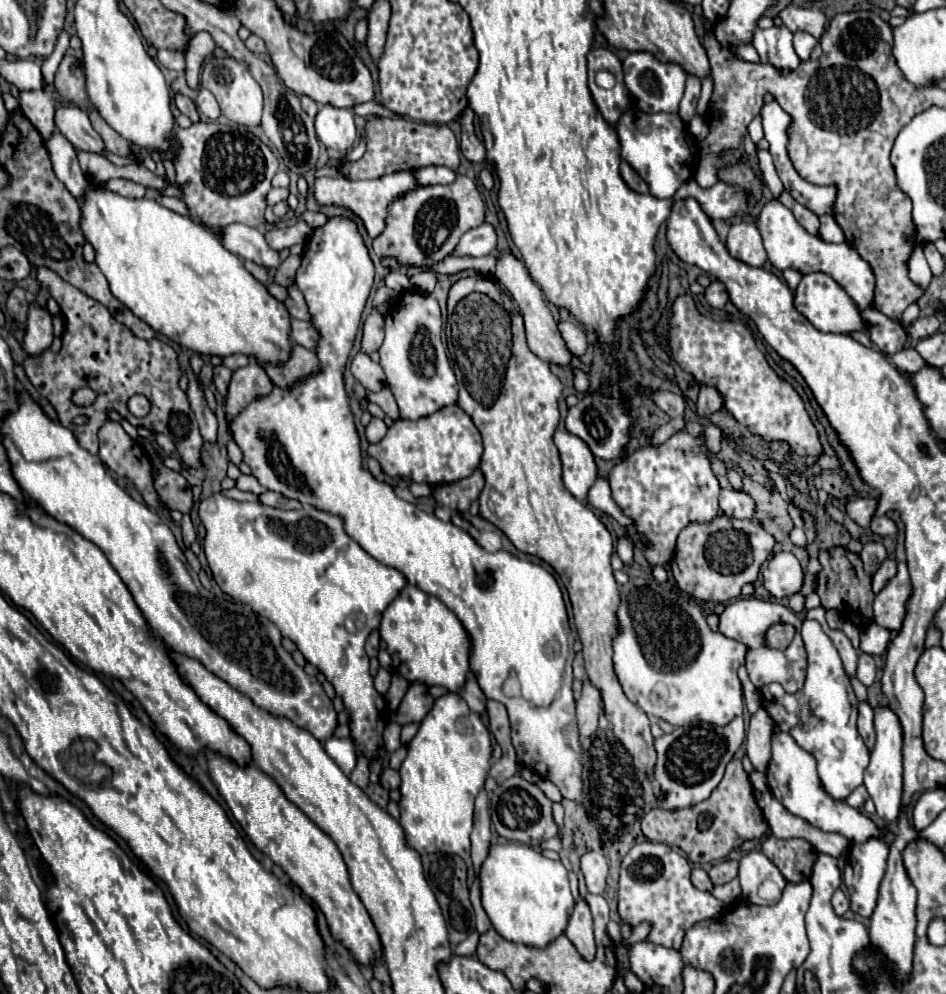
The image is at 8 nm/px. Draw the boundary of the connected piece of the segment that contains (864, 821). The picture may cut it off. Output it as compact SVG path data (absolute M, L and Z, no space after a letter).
M774 731L770 745L772 745L772 759L770 759L768 771L766 771L768 787L770 787L772 795L792 815L796 815L796 817L812 823L820 831L834 831L834 833L840 833L840 835L848 835L850 841L868 841L870 837L878 837L878 839L882 839L888 845L894 841L894 833L892 831L880 829L860 809L848 807L846 801L832 799L824 791L822 781L820 781L818 771L816 771L816 759L814 759L814 755L810 755L808 751L804 751L802 747L798 747L798 743L792 739L792 735L788 735L784 731Z

